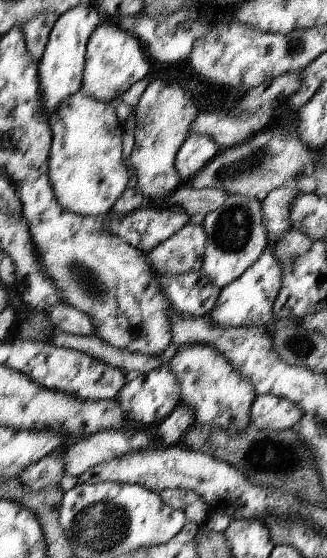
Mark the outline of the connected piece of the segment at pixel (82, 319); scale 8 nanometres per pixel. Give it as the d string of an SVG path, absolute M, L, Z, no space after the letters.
M66 302L52 305L45 311L50 323L59 331L72 333L74 335L95 335L96 327L89 315L78 311Z

